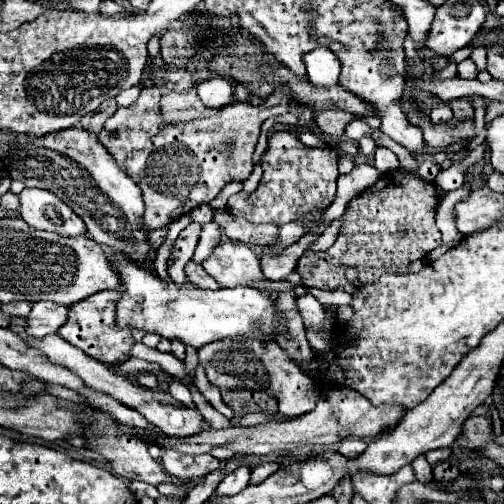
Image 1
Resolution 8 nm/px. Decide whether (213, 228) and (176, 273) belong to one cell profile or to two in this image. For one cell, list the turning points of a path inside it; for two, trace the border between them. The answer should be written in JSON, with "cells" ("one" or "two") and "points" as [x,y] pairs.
{"cells":"two","points":[[193,258],[193,255],[195,254],[195,251],[197,250],[199,244],[202,226]]}

